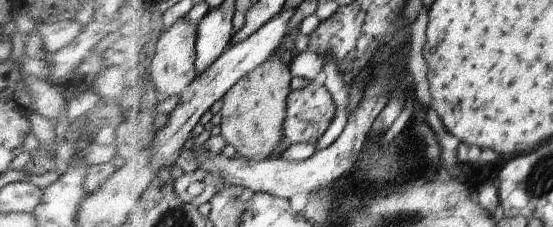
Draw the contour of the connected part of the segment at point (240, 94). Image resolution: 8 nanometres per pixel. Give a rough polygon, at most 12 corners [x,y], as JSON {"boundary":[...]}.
{"boundary":[[273,55],[224,97],[222,134],[277,158],[294,69]]}

